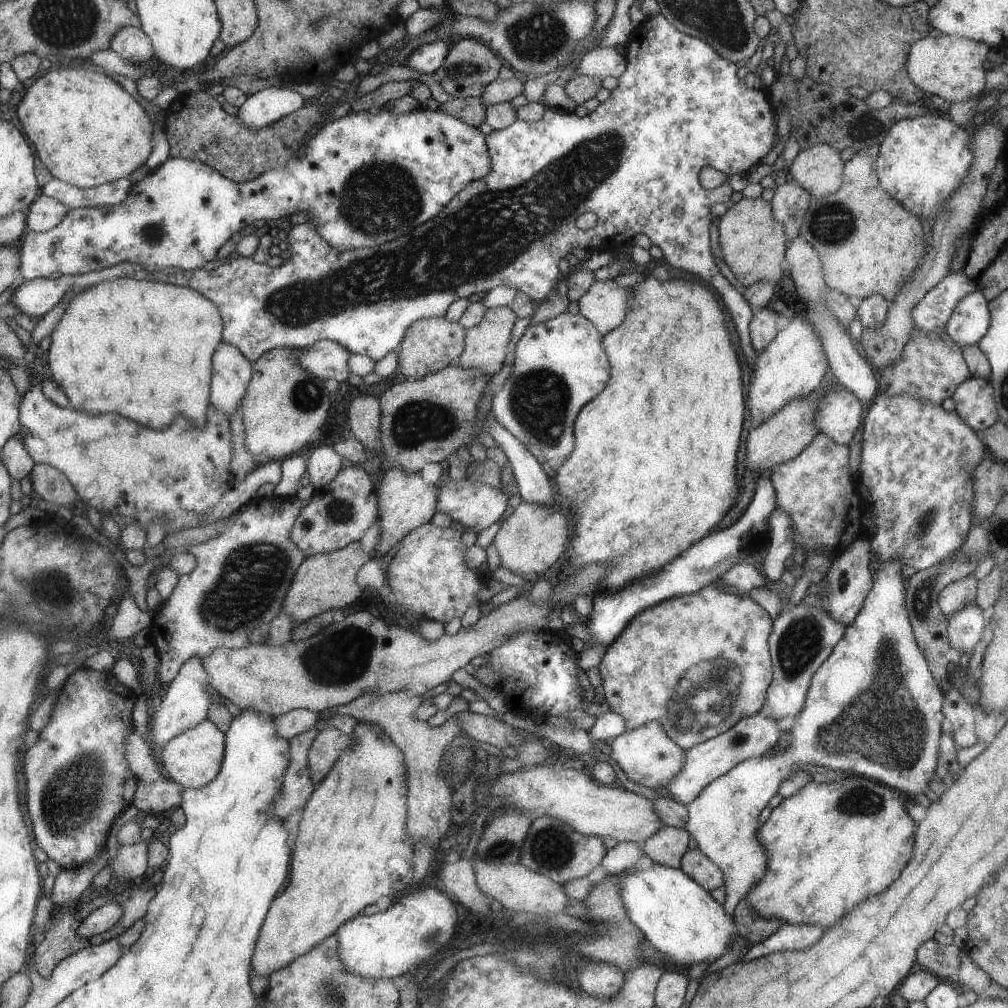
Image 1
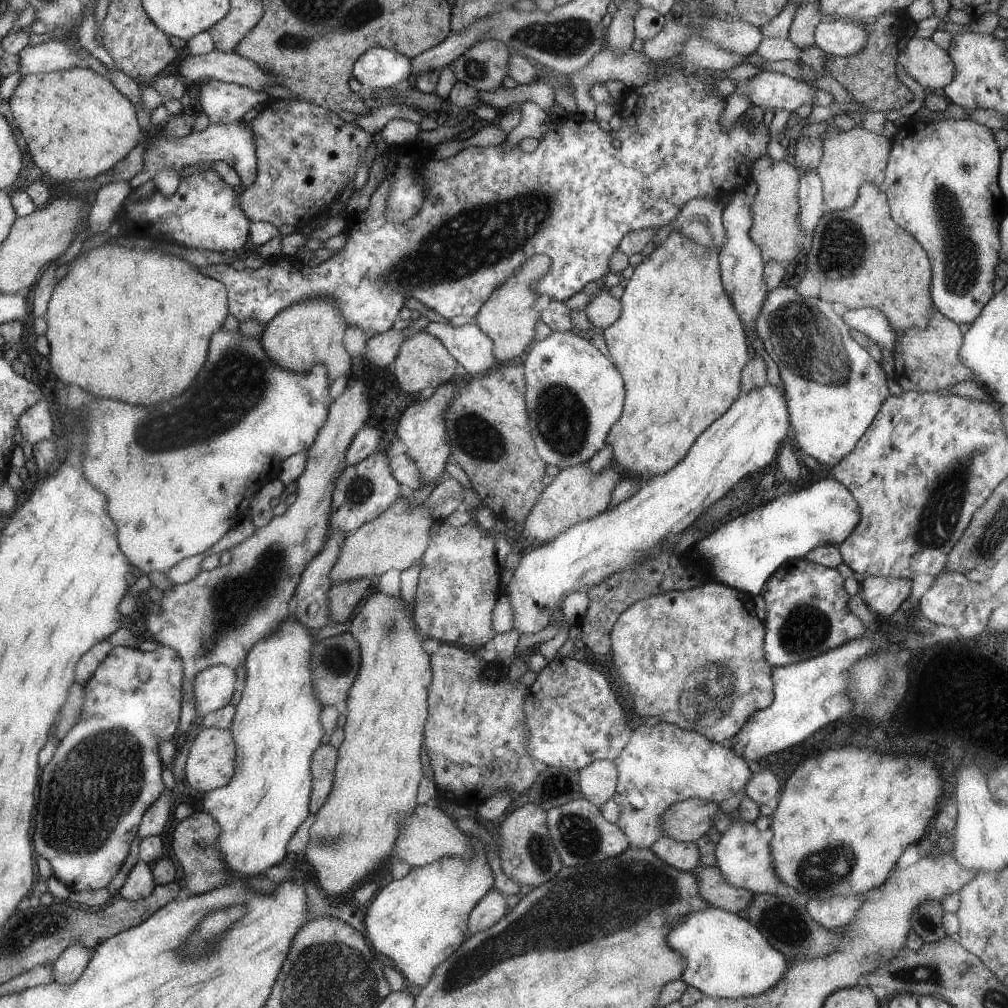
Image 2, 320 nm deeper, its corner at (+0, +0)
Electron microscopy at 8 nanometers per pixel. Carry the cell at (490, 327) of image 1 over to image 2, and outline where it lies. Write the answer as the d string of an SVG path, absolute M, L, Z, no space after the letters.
M534 254L526 258L520 269L512 274L507 281L493 290L487 301L481 305L479 312L474 317L475 324L491 339L492 355L498 364L506 364L515 361L515 356L525 350L525 346L533 338L535 322L539 320L539 314L531 308L533 300L537 298L535 291L530 289L530 282L537 281L550 269L552 260L545 254Z

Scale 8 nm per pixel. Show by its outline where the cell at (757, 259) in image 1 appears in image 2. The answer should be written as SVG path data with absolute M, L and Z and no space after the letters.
M769 155L759 157L752 166L752 180L756 184L756 194L750 202L752 223L749 238L759 247L763 262L776 260L784 265L797 254L797 234L799 234L797 185L799 174L794 165L785 160L772 160Z

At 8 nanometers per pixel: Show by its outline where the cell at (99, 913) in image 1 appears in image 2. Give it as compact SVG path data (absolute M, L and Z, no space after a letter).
M80 943L71 945L54 964L55 981L65 985L73 984L88 967L93 951Z

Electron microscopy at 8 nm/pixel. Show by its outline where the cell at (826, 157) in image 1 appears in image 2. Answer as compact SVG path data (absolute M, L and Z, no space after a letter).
M860 125L840 131L835 138L823 135L822 155L815 170L821 179L821 215L849 208L856 202L861 184L865 181L881 188L887 166L890 140L873 134Z

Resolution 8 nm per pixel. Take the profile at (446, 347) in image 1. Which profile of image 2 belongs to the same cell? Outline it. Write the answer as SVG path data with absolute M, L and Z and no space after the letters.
M419 331L405 339L393 360L393 374L396 378L397 386L404 392L409 393L419 392L426 394L440 384L451 380L460 372L458 362L445 348L444 343L425 331Z

